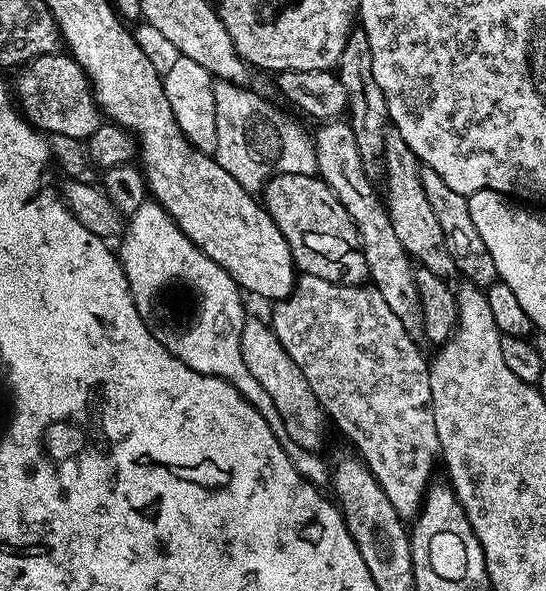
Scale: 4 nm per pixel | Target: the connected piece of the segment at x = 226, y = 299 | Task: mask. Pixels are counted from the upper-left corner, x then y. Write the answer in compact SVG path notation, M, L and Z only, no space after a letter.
M145 199L137 211L129 214L125 232L118 246L117 256L123 264L127 282L133 295L133 303L141 319L151 327L151 334L185 367L206 377L220 377L229 382L250 405L265 419L267 428L277 435L285 455L297 467L299 474L309 483L320 487L330 486L331 465L319 458L313 449L297 447L289 439L289 431L273 407L273 399L253 379L245 359L241 359L241 331L243 297L240 287L209 255L201 252L177 227L177 223L154 199Z

